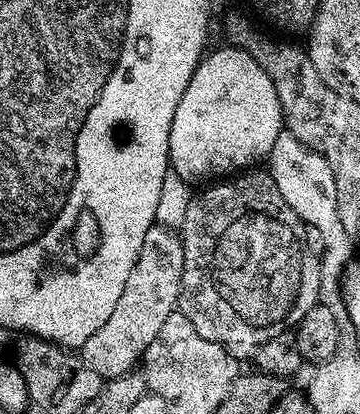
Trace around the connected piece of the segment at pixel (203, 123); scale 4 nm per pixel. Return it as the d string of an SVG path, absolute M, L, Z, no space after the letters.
M225 44L222 50L212 50L202 57L195 68L191 84L187 84L187 92L183 92L179 108L175 108L175 120L171 120L169 164L172 173L190 184L233 176L256 167L253 166L256 162L264 163L275 148L275 140L279 140L283 132L279 92L275 92L271 76L267 76L256 60L238 46Z

